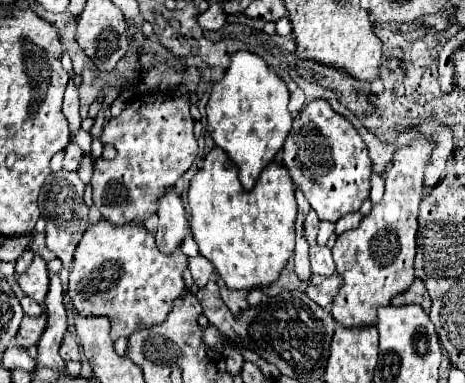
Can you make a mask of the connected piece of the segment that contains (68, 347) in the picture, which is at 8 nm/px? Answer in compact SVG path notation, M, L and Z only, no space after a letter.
M67 333L65 335L59 353L61 353L61 357L65 361L79 361L79 345L77 345L77 339L75 339L73 333Z

